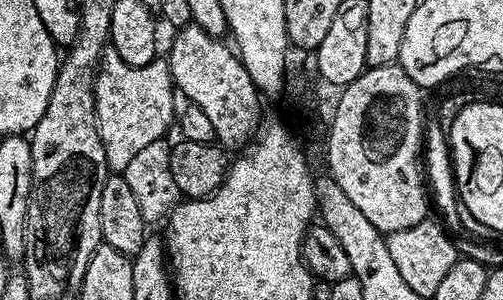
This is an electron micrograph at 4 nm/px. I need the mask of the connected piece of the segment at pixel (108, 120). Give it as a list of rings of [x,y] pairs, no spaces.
[[[106,49],[103,51],[103,55],[99,58],[99,68],[95,72],[95,119],[97,120],[97,128],[99,129],[99,135],[101,136],[101,144],[105,148],[105,160],[107,161],[108,167],[112,171],[122,172],[125,166],[130,163],[133,156],[137,152],[143,151],[144,147],[148,147],[158,138],[164,137],[168,132],[167,129],[172,129],[173,123],[177,118],[177,105],[175,106],[175,98],[177,99],[177,91],[175,89],[175,83],[171,80],[171,67],[167,65],[166,61],[156,60],[145,64],[144,66],[130,66],[125,64],[125,60],[121,60],[121,56],[117,56],[117,52],[113,49]]]

